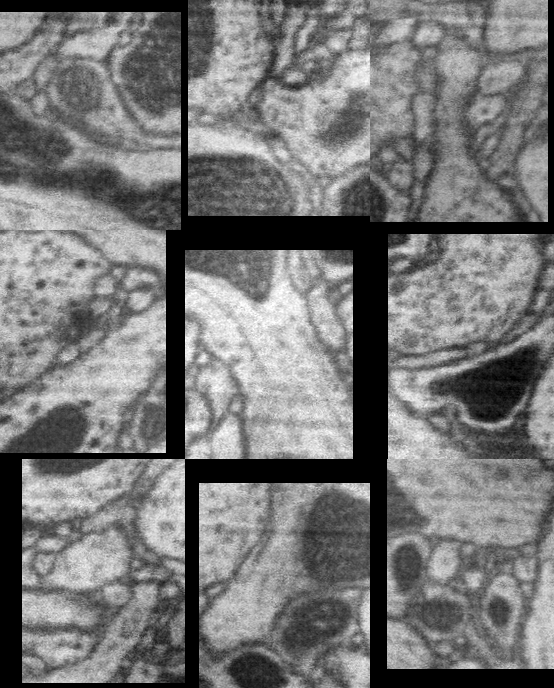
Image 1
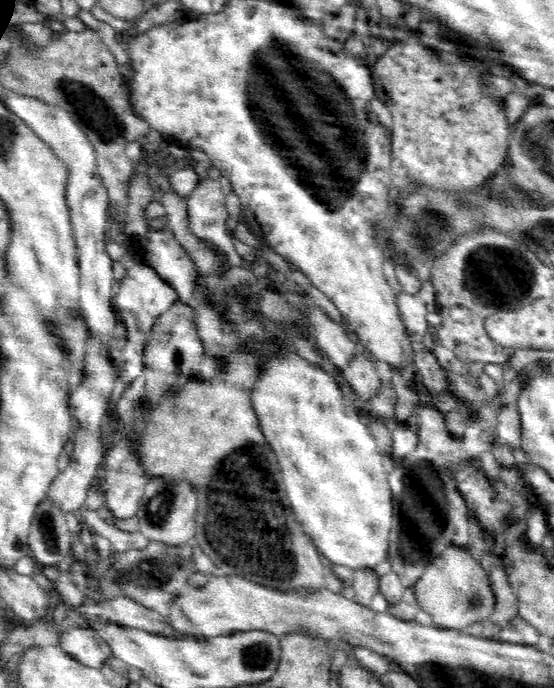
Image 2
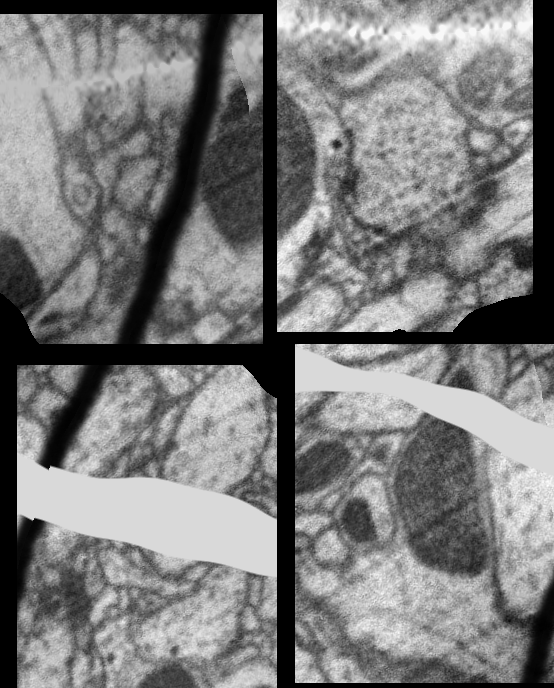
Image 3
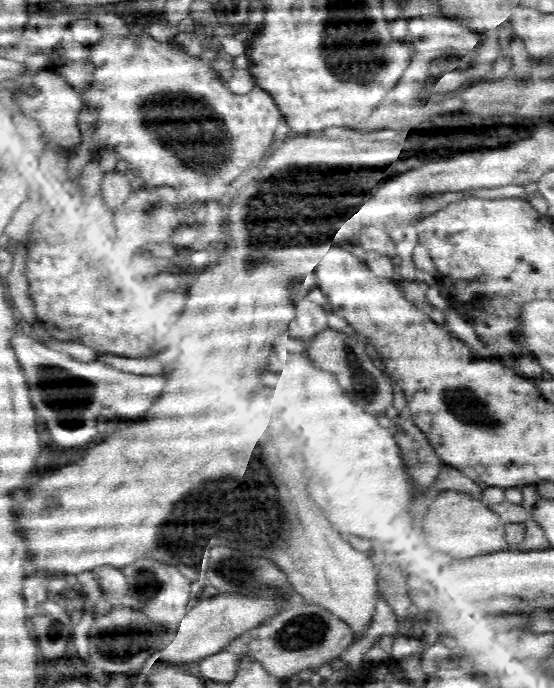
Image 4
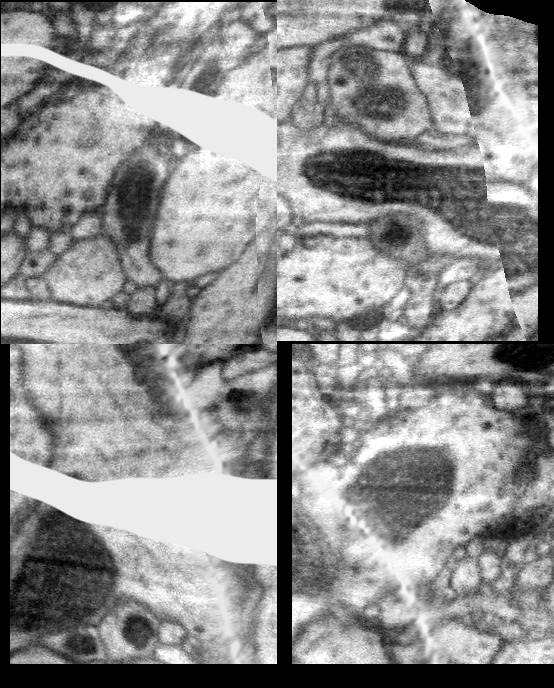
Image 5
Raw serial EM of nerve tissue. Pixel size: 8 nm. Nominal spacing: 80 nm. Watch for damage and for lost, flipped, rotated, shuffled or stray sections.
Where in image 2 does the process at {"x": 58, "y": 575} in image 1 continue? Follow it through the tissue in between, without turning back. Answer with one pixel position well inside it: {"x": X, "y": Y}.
{"x": 455, "y": 591}

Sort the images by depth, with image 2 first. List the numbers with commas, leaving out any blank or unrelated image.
2, 3, 5, 4, 1

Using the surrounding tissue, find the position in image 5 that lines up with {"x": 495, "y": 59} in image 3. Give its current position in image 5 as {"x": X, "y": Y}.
{"x": 361, "y": 109}

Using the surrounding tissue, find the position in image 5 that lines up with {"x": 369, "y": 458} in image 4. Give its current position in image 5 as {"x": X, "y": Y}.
{"x": 180, "y": 207}

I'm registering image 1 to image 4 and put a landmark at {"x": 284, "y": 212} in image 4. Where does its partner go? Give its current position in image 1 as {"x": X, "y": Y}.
{"x": 243, "y": 203}

